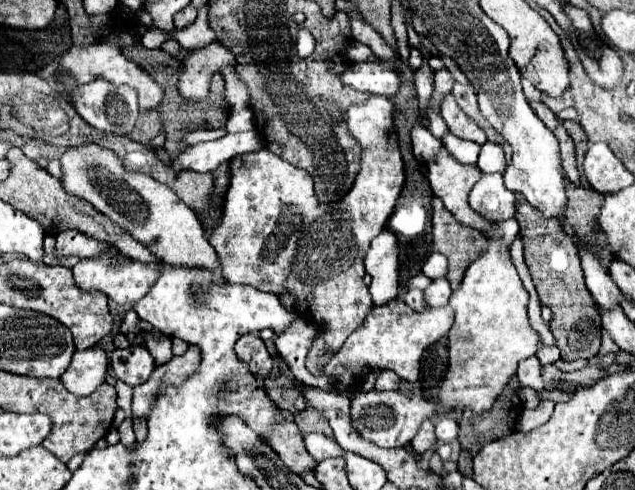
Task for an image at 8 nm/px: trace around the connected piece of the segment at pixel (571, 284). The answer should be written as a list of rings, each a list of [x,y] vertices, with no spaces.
[[[516,194],[518,200],[518,212],[516,212],[516,220],[520,222],[520,234],[524,240],[524,260],[526,266],[532,274],[534,286],[538,290],[540,302],[546,304],[552,310],[552,322],[550,322],[550,330],[556,338],[556,346],[562,352],[562,360],[588,360],[592,356],[598,354],[600,350],[600,332],[602,332],[602,324],[600,324],[600,314],[598,308],[594,306],[592,296],[588,294],[588,288],[584,284],[584,274],[582,274],[582,266],[580,266],[580,258],[578,258],[578,248],[572,244],[570,236],[562,230],[562,226],[558,224],[556,218],[546,218],[538,208],[530,206],[526,202],[526,198],[522,194]]]

